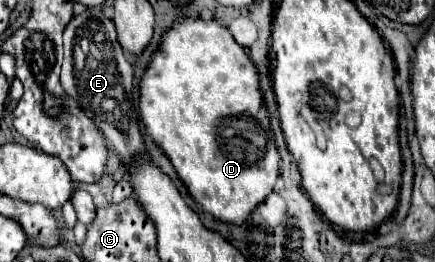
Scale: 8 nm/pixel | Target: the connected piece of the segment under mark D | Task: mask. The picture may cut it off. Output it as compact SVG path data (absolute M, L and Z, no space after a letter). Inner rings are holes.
M185 18L183 22L175 24L161 40L159 50L153 54L151 66L145 70L141 84L139 84L139 110L141 120L149 132L149 136L157 142L157 146L167 154L173 162L181 182L187 186L187 192L193 200L203 208L203 212L211 214L213 218L229 224L241 226L249 214L255 210L257 204L265 202L271 194L275 180L279 176L279 152L273 144L273 132L269 128L267 106L263 102L263 94L259 90L259 74L255 64L245 54L243 46L235 42L225 26L217 20L191 20ZM227 116L249 116L261 124L229 124L227 134L229 140L217 138L217 126Z

